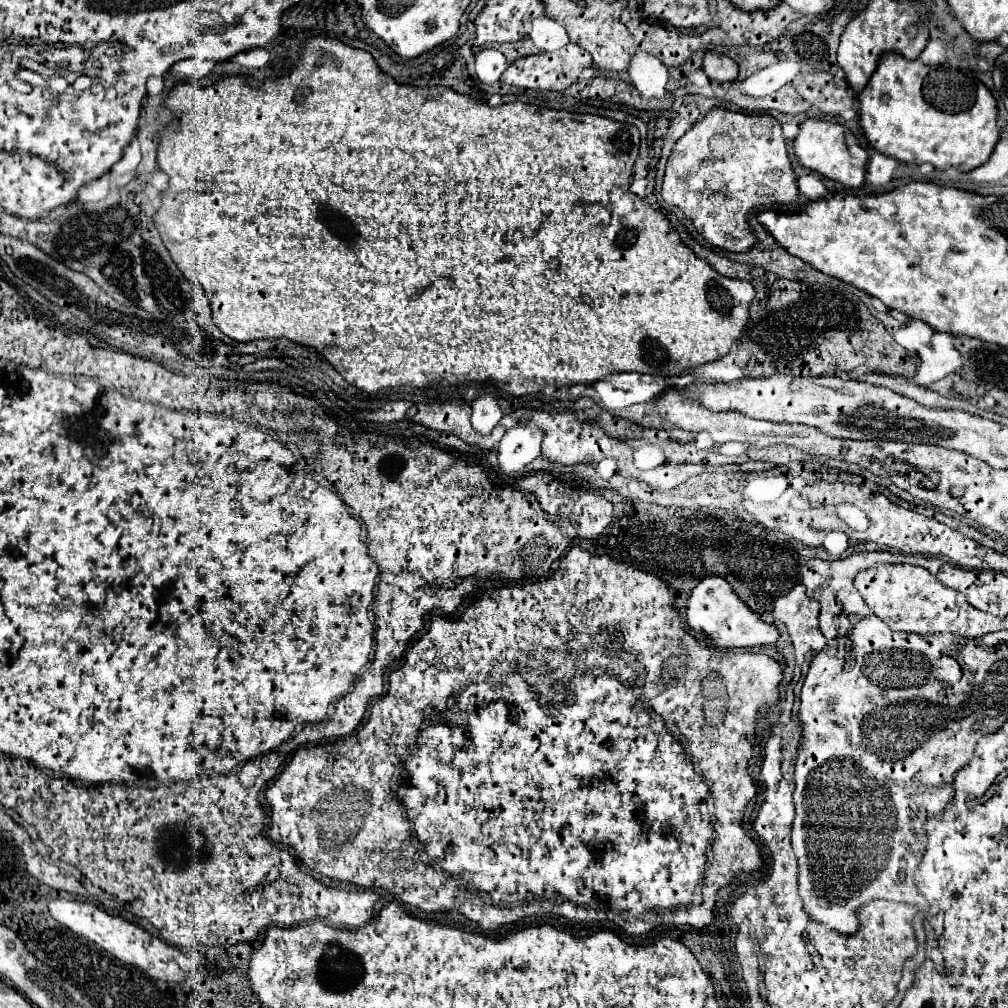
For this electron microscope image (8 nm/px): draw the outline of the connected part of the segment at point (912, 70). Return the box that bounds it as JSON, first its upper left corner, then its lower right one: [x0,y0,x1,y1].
[858,52,1000,172]

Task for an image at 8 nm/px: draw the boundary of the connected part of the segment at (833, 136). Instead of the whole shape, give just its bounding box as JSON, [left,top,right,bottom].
[794,118,868,188]

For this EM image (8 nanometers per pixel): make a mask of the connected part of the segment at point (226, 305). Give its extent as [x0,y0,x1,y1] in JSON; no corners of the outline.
[152,36,754,396]

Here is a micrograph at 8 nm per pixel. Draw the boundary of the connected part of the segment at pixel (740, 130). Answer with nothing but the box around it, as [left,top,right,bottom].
[662,108,800,252]

